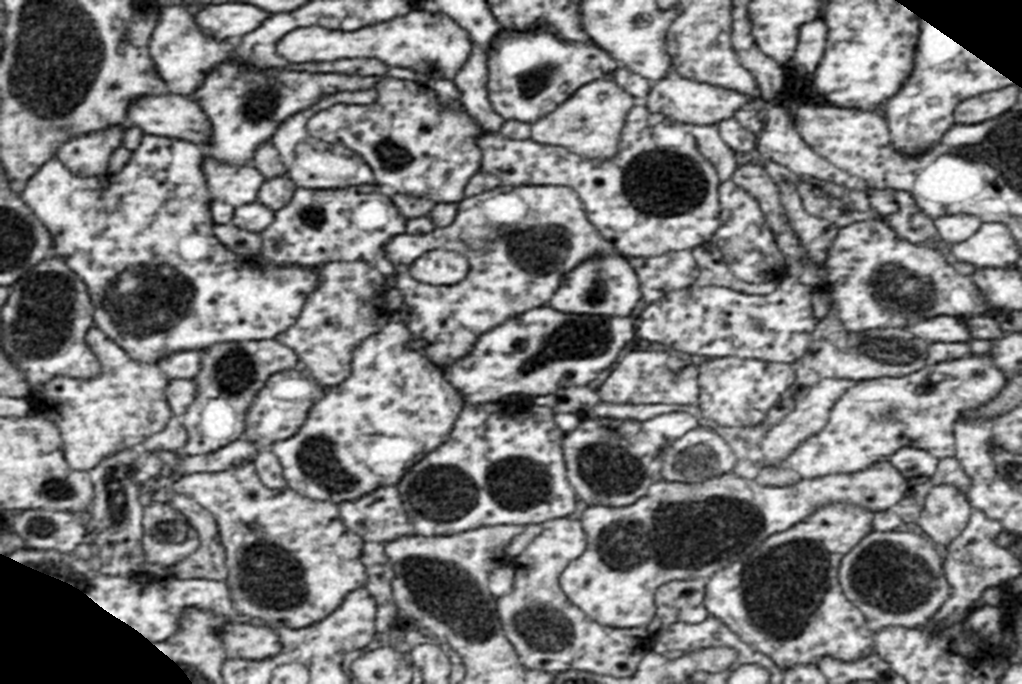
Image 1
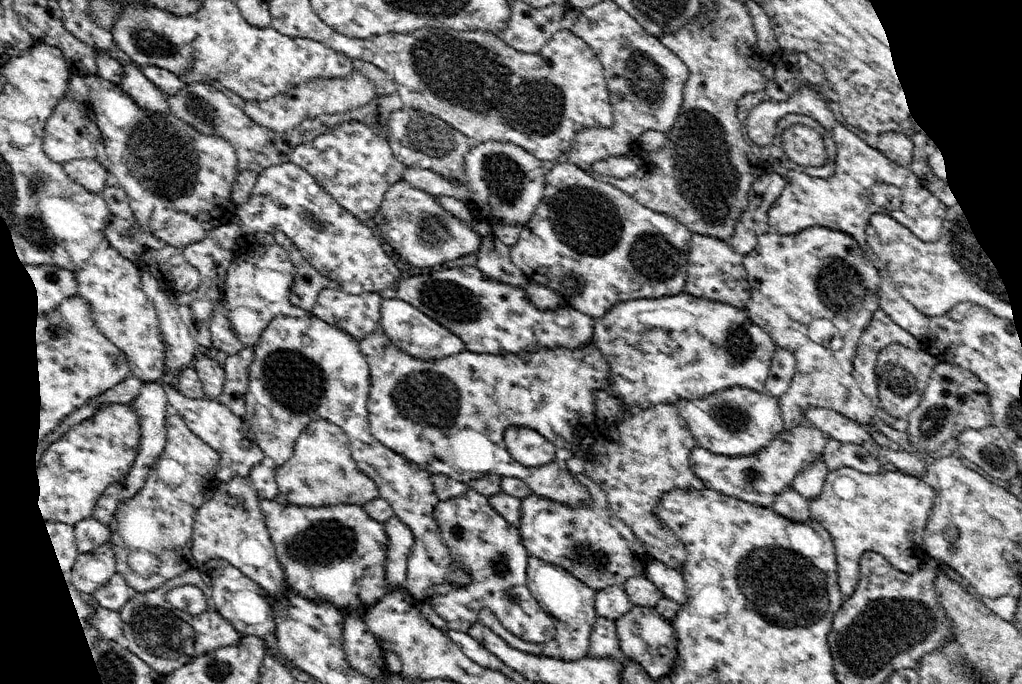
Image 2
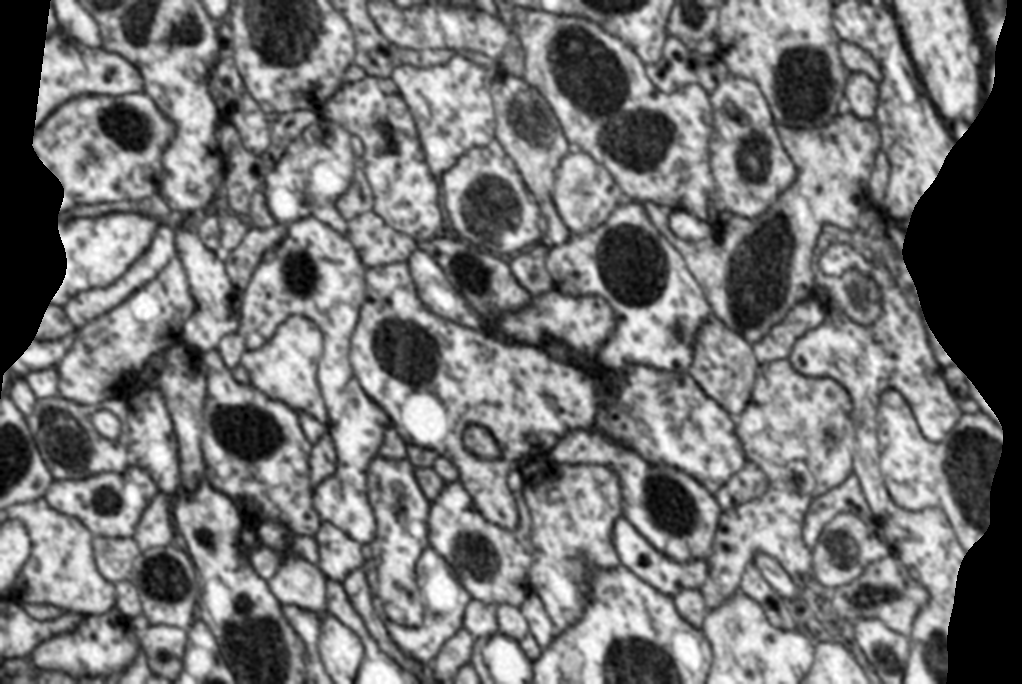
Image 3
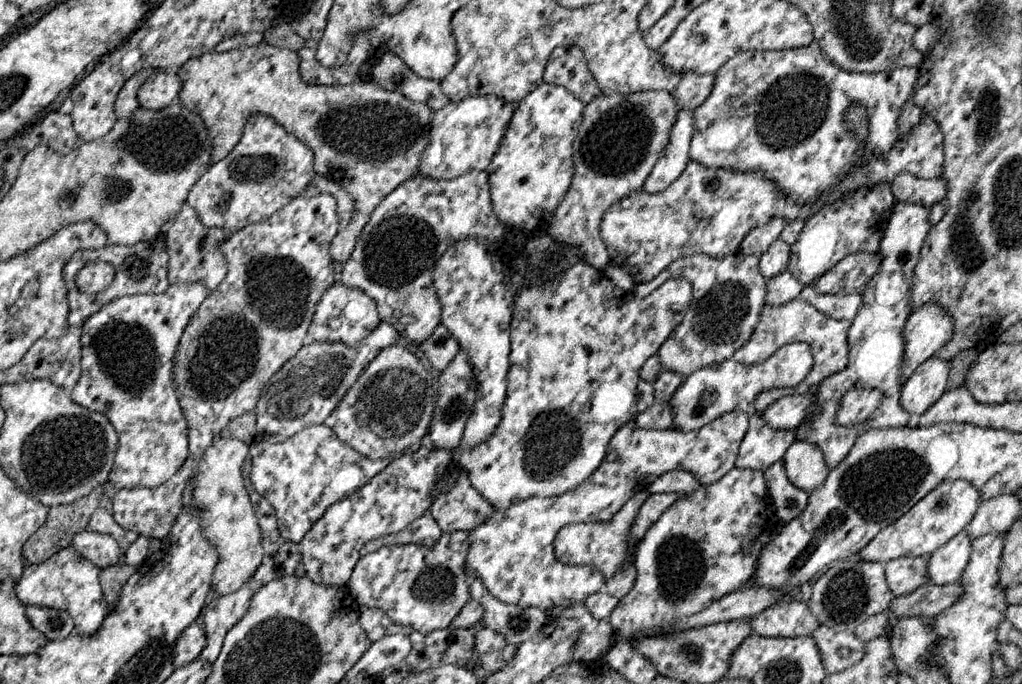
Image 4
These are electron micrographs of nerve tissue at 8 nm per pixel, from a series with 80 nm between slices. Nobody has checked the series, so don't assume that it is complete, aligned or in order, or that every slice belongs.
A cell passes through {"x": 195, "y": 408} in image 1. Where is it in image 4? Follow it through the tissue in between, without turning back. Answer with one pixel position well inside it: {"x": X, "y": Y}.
{"x": 670, "y": 164}

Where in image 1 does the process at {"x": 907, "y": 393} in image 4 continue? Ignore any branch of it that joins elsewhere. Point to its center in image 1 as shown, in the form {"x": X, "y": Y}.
{"x": 221, "y": 22}

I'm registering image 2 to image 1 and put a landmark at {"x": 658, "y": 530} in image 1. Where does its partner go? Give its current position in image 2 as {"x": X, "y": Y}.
{"x": 500, "y": 104}

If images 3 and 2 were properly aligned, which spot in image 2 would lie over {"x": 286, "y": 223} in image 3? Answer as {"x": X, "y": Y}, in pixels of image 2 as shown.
{"x": 256, "y": 338}

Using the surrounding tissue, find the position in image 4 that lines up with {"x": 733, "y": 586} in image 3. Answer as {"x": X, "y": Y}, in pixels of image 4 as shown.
{"x": 673, "y": 55}

